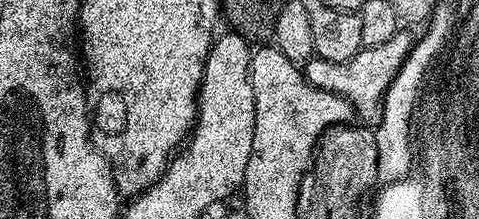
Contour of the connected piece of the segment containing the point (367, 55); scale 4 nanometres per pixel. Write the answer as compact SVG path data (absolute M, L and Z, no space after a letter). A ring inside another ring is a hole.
M398 29L397 34L391 36L391 40L383 40L383 44L364 47L346 62L332 62L314 56L304 63L305 78L315 88L323 88L323 92L335 92L353 103L358 119L369 120L365 118L373 117L376 119L382 113L382 105L389 86L413 50L415 38L405 30L408 29Z

